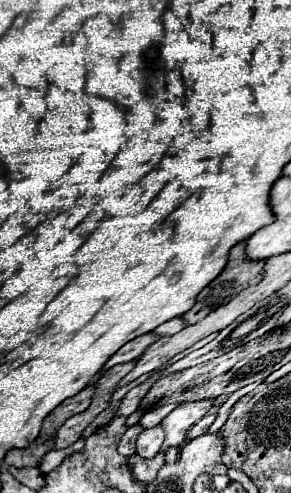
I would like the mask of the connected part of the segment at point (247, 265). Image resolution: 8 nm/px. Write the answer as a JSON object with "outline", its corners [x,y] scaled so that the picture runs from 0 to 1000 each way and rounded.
{"outline":[[[818,491],[790,507],[790,523],[777,544],[735,564],[674,604],[674,617],[625,641],[646,653],[646,637],[674,637],[674,653],[708,645],[729,629],[797,609],[845,580],[873,580],[900,564],[914,527],[859,527],[845,523],[845,491]]]}

